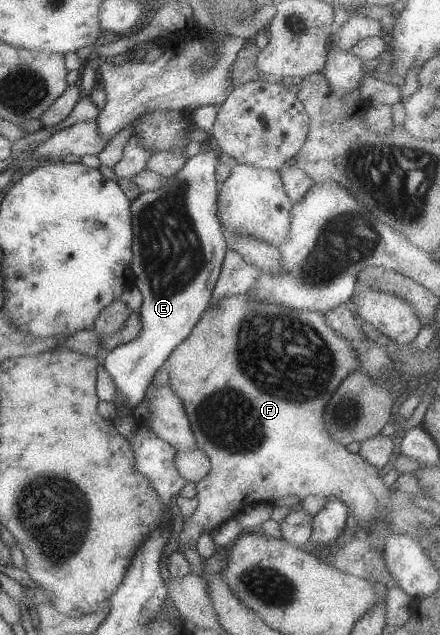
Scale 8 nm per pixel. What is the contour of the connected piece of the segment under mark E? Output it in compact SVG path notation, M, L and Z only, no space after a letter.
M210 140L195 155L188 156L185 163L158 188L141 192L130 202L132 227L132 265L130 283L141 292L142 302L138 312L142 329L131 341L119 344L102 355L101 363L111 376L123 402L132 409L144 399L147 386L152 383L155 370L171 353L171 350L189 335L191 328L208 307L212 289L220 274L220 267L229 244L216 213L217 186L214 176L218 164L217 149Z

